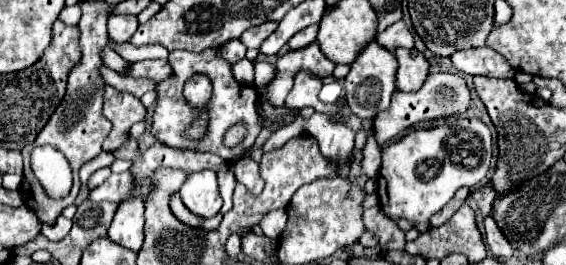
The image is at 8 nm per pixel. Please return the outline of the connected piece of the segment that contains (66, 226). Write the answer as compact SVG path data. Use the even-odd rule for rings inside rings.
M59 216L53 224L43 224L41 232L49 240L61 240L65 238L65 234L69 234L71 230L71 220L67 220L65 216Z

